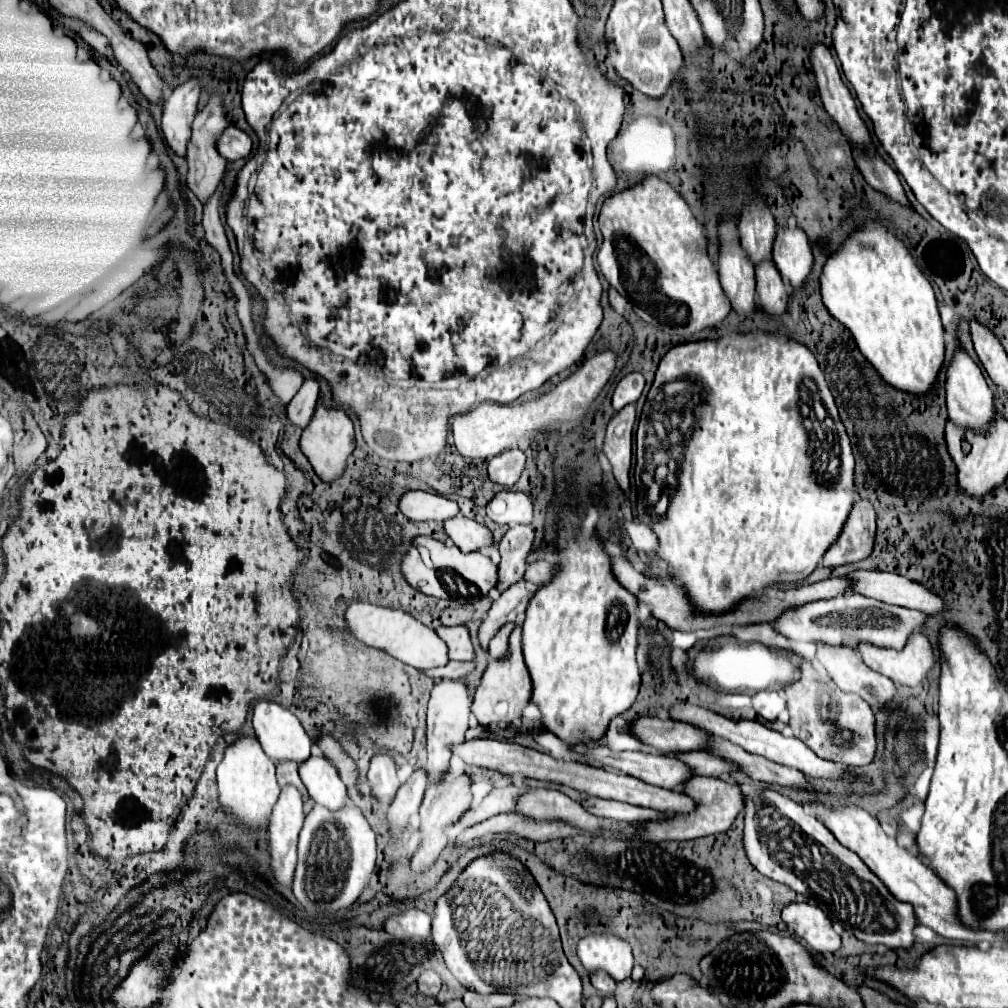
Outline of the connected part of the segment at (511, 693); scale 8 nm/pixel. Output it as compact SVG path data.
M520 626L514 628L510 636L510 654L504 660L490 660L488 668L480 680L480 686L476 688L474 702L470 706L472 714L482 726L492 726L498 722L514 722L522 716L524 706L530 702L532 696L532 680L528 674L528 668L522 658L522 644L520 644Z

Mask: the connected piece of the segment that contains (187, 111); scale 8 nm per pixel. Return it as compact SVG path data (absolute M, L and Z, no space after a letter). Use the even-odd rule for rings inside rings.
M192 78L186 84L172 90L170 98L164 102L162 110L164 140L178 156L186 154L192 118L196 116L198 96L200 96L200 86L196 78Z

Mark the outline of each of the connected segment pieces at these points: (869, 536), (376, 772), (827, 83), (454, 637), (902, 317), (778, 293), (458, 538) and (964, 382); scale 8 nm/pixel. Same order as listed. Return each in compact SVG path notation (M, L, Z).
M858 496L848 514L848 522L844 522L840 538L836 538L834 546L826 550L822 564L836 568L842 564L856 564L868 558L874 546L874 532L876 532L874 508L866 498Z
M376 754L370 760L368 780L372 784L372 794L376 798L380 798L380 800L386 800L386 804L390 804L394 800L394 796L396 796L398 786L400 786L392 756L388 756L388 754Z
M814 44L810 50L810 64L812 72L818 82L820 98L824 102L826 112L836 120L840 130L846 134L848 140L852 140L856 146L864 146L870 142L870 134L866 130L864 120L860 118L854 98L848 90L848 86L842 82L838 66L824 44Z
M440 626L436 634L446 642L450 660L474 660L474 648L466 626Z
M880 220L862 222L848 240L840 242L822 268L820 290L830 314L852 332L860 352L890 386L914 396L924 396L930 390L944 362L944 328L932 284L916 266L908 246L888 226Z
M772 258L758 262L756 266L756 296L758 304L770 314L782 314L788 302L788 288L776 270Z
M464 516L448 518L448 522L444 522L444 530L462 552L480 550L492 544L492 532L484 524L478 524L476 520Z
M958 346L954 350L954 356L946 368L946 402L948 402L948 414L950 418L964 430L972 430L972 432L984 432L990 422L994 420L994 398L992 398L992 392L982 376L982 370L980 366L968 356L968 352Z

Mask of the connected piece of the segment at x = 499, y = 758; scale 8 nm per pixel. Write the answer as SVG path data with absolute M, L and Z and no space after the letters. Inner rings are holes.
M496 738L466 740L462 744L456 744L456 746L452 746L452 756L458 756L466 764L492 768L492 770L498 770L498 772L508 774L508 776L510 774L522 774L526 778L536 778L536 780L542 780L542 782L556 782L556 784L560 782L560 784L570 786L578 792L584 792L588 796L612 798L612 800L620 800L620 802L628 802L628 804L636 804L636 806L644 806L644 808L652 808L652 810L660 810L660 812L668 812L668 814L690 812L694 808L694 802L682 792L652 786L652 784L646 784L646 782L636 780L632 776L608 772L604 768L596 768L596 766L590 766L590 764L558 760L558 758L552 758L550 754L542 754L538 750L524 748L524 746L512 744L512 742L500 742Z

